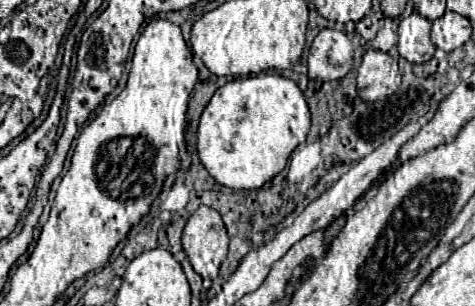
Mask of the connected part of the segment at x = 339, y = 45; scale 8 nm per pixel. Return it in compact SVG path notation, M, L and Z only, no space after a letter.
M321 30L309 48L309 78L339 80L353 66L353 46L347 34L339 30Z

